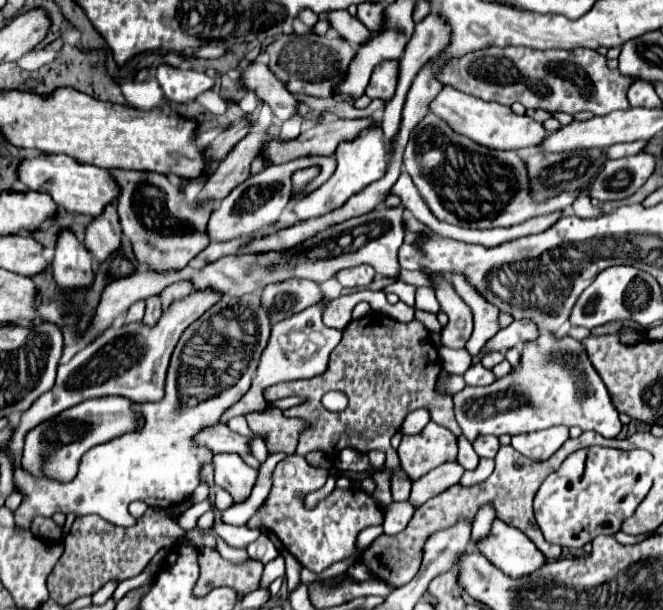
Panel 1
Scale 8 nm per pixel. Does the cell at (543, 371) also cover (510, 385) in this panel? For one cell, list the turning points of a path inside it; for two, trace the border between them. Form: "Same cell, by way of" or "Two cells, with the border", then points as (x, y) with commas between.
Same cell, by way of (526, 377)

